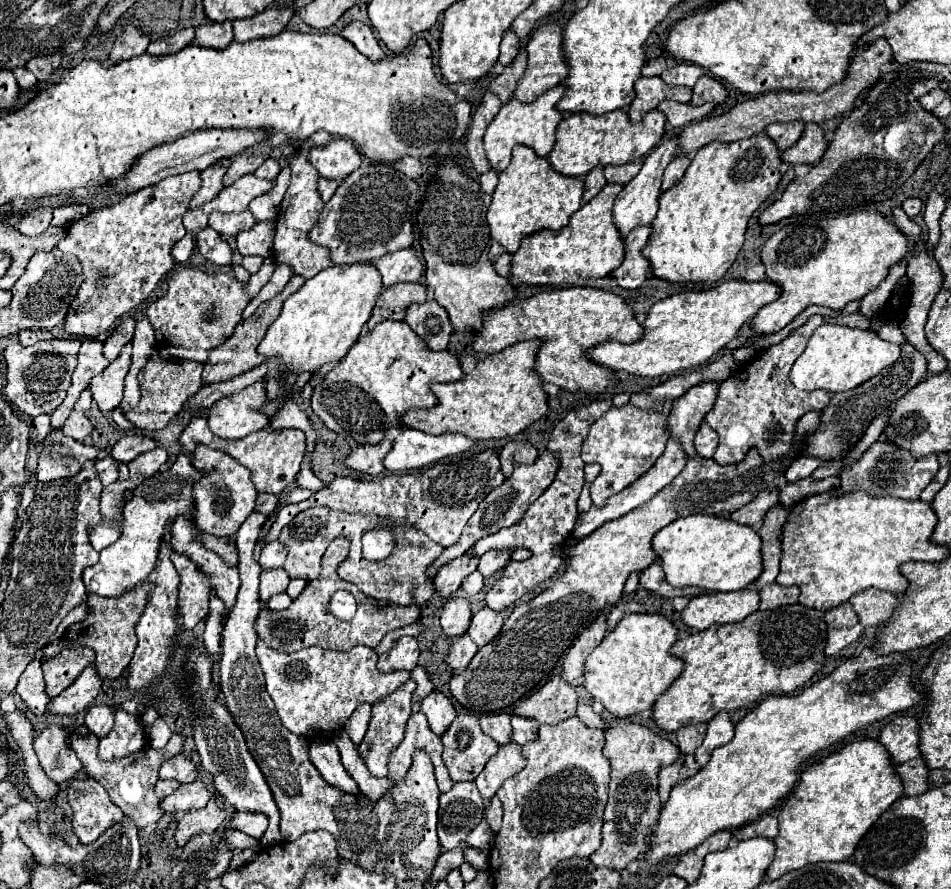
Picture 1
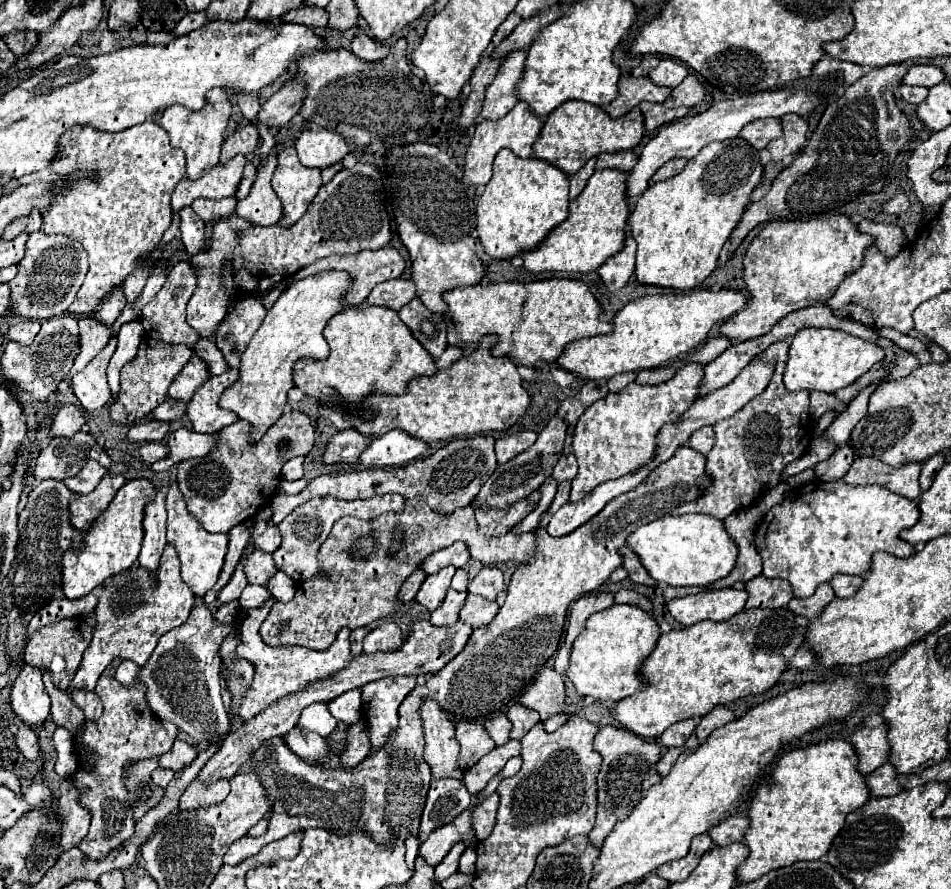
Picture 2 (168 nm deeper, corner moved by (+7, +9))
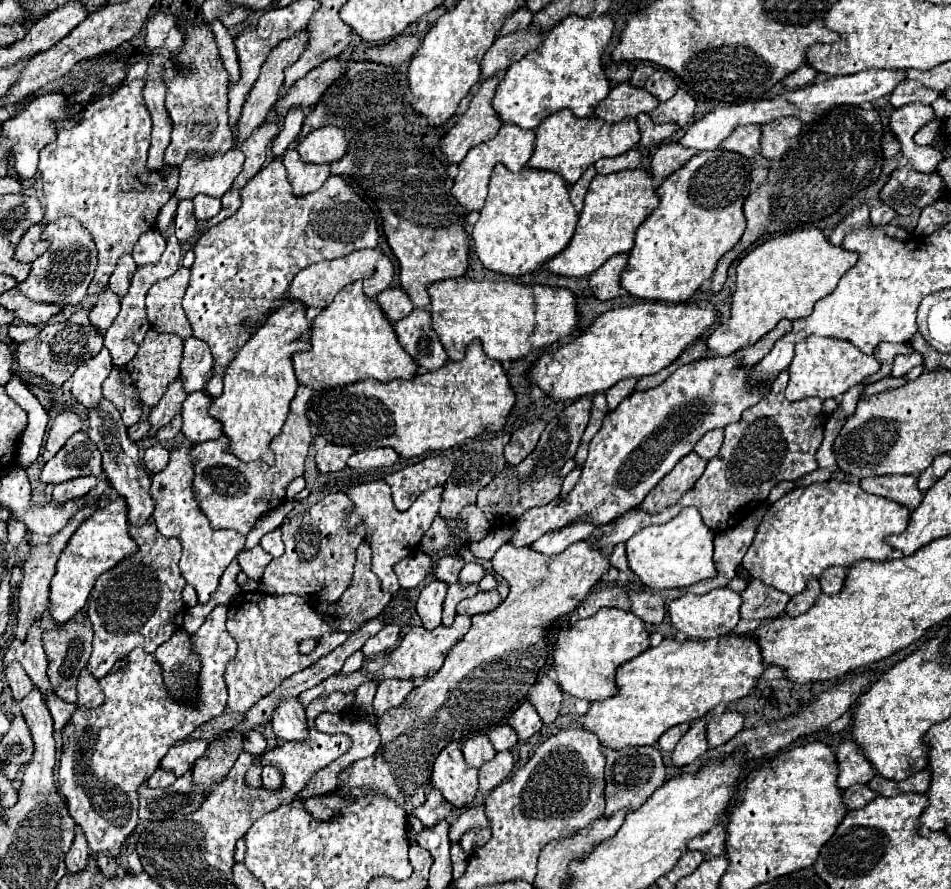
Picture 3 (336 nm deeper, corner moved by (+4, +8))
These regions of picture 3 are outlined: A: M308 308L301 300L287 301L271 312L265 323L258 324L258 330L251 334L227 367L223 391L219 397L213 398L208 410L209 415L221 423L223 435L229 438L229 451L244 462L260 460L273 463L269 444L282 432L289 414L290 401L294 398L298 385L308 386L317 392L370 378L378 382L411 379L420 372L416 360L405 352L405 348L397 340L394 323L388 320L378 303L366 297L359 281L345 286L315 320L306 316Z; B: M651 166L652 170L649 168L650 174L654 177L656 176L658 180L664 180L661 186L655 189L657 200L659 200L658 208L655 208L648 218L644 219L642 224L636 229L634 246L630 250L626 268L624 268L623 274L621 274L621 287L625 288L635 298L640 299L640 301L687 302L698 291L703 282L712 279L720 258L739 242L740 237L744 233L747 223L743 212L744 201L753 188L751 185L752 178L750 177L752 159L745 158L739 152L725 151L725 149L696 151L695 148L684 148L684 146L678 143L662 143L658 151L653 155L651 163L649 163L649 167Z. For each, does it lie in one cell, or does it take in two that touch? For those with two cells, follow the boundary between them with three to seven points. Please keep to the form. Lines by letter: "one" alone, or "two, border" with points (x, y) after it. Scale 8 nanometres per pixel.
A: two, border (313, 320), (310, 329), (311, 347), (298, 351), (291, 358), (294, 375), (299, 384)
B: two, border (698, 153), (688, 159), (664, 180)

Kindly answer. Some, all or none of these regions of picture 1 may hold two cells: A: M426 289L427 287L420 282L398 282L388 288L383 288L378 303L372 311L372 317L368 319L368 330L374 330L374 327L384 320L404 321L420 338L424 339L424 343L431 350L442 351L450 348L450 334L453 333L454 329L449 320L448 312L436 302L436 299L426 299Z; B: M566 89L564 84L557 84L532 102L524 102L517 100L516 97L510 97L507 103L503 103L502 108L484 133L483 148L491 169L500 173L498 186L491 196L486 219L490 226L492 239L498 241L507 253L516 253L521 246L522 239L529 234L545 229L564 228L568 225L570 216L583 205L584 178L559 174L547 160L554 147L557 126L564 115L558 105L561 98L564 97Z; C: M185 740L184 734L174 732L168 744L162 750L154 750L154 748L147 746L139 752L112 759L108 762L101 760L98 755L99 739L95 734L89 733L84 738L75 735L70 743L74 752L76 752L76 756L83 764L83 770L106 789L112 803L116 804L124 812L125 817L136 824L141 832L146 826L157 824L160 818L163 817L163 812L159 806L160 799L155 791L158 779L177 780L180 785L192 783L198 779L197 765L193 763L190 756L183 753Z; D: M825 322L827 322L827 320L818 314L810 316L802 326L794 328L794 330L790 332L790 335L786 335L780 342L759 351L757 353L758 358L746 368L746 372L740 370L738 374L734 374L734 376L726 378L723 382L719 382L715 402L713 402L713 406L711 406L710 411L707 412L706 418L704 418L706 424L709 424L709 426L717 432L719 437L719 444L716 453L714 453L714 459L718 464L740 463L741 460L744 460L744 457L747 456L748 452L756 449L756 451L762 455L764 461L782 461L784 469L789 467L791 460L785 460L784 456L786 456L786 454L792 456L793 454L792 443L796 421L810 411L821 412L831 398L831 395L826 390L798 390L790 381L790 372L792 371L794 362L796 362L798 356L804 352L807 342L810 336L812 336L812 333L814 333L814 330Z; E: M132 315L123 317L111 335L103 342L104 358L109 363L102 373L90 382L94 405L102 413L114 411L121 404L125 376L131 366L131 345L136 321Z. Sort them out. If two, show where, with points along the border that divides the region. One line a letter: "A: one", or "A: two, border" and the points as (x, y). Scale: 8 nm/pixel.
A: two, border (426, 300), (412, 302), (405, 309), (403, 320)
B: two, border (546, 158), (538, 155), (527, 145), (517, 144), (511, 150), (509, 163), (500, 173)
C: two, border (182, 753), (177, 753), (160, 765), (158, 771), (159, 778)
D: one
E: two, border (130, 343), (118, 354), (109, 363)

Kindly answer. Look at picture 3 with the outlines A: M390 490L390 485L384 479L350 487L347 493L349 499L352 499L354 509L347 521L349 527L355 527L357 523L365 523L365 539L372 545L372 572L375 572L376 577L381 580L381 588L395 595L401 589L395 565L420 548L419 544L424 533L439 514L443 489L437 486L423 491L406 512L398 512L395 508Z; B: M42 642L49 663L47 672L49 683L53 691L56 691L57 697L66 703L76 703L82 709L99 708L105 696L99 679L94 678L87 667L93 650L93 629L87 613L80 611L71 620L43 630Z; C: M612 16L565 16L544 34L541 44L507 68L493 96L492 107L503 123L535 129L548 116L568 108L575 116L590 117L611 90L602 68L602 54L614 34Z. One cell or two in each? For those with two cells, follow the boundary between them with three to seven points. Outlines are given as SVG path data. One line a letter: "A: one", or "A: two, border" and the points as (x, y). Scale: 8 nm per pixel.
A: one
B: two, border (86, 667), (77, 677), (76, 702)
C: one

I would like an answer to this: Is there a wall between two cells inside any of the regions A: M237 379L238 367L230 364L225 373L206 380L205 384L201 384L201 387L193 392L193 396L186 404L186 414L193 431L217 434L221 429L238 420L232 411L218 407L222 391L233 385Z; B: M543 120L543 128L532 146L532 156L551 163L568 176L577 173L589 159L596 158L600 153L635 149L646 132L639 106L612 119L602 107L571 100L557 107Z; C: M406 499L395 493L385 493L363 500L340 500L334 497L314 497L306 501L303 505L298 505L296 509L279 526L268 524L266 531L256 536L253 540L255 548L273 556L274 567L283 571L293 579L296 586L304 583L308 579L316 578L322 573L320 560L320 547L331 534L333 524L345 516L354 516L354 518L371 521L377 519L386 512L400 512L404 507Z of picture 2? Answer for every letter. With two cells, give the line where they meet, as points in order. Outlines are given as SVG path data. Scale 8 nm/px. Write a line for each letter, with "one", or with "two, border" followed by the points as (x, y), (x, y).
A: one
B: one
C: two, border (278, 526), (277, 530), (281, 542), (271, 553)

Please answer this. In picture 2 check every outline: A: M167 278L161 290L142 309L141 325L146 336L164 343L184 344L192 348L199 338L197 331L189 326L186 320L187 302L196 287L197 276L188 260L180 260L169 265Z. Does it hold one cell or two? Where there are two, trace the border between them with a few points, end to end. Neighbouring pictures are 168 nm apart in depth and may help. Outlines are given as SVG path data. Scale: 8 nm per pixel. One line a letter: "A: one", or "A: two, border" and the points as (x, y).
A: one

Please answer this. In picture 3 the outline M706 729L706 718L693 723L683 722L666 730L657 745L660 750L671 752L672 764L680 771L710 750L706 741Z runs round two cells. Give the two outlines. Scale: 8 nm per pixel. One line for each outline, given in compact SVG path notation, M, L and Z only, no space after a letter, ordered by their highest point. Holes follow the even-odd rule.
M706 718L700 719L691 723L691 727L686 731L686 734L680 738L671 753L672 764L678 771L687 764L692 764L710 750L706 741L706 729Z
M683 722L682 724L678 724L673 726L673 728L669 728L666 730L660 739L658 739L657 745L660 747L660 750L665 750L666 752L673 752L676 744L680 741L680 738L686 734L686 731L691 727L691 723Z

